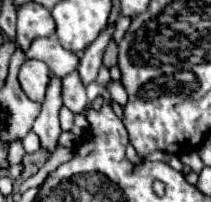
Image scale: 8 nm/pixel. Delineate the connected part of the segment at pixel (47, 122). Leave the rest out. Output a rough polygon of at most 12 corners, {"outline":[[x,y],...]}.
{"outline":[[50,75],[34,131],[42,147],[54,151],[62,133],[60,77]]}

